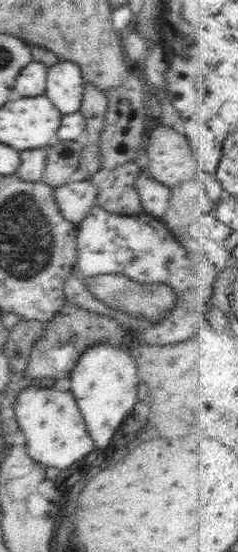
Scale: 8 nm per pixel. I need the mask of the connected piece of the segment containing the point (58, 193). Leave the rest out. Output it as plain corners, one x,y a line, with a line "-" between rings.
79,181
53,187
55,202
66,220
79,224
90,207
98,201
97,186
92,181

